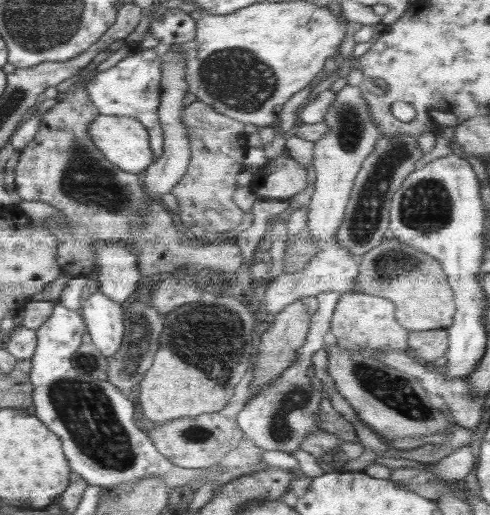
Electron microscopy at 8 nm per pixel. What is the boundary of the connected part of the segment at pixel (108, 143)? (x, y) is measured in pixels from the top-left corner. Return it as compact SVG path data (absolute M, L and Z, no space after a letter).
M99 115L88 125L88 134L100 153L124 171L141 175L156 159L150 149L148 130L132 117Z

